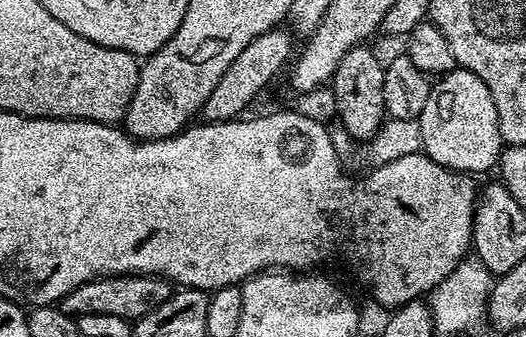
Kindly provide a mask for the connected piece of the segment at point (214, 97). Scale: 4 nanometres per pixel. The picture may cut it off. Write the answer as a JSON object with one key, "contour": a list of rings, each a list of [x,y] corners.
{"contour":[[[284,29],[266,31],[257,41],[251,41],[245,47],[241,57],[225,69],[225,77],[217,81],[216,88],[209,95],[209,101],[203,106],[202,118],[209,123],[229,123],[244,114],[243,111],[275,78],[279,75],[279,70],[287,63],[287,58],[291,55],[291,35]]]}

